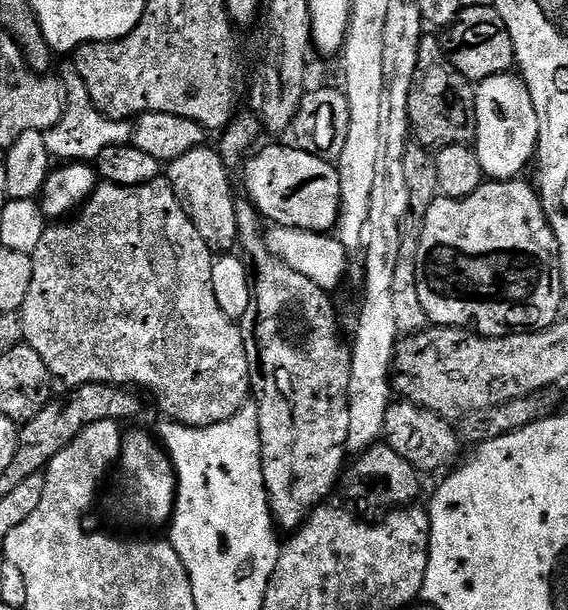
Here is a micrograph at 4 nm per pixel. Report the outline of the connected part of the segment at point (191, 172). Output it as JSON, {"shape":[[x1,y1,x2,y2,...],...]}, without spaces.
{"shape":[[211,145,189,149,189,153,174,159,165,171,166,182,179,198,189,221,193,221,197,233,201,233,201,237,215,253,234,252,239,241,235,208,237,199,236,196,231,196,230,174,232,175,232,172,223,162,218,150]]}

